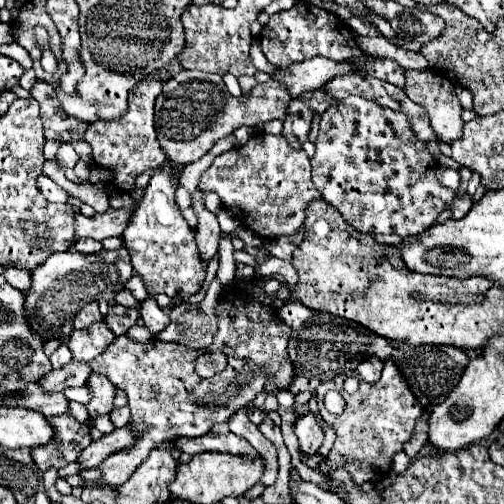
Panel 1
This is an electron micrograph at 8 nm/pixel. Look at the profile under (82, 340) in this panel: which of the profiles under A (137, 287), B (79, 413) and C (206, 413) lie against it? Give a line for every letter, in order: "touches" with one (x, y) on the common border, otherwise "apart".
A: apart
B: apart
C: touches (105, 349)

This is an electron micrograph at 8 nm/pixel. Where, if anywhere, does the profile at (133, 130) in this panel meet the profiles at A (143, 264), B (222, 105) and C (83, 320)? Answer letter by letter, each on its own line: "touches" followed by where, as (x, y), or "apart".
A: touches (158, 164)
B: touches (154, 121)
C: apart

